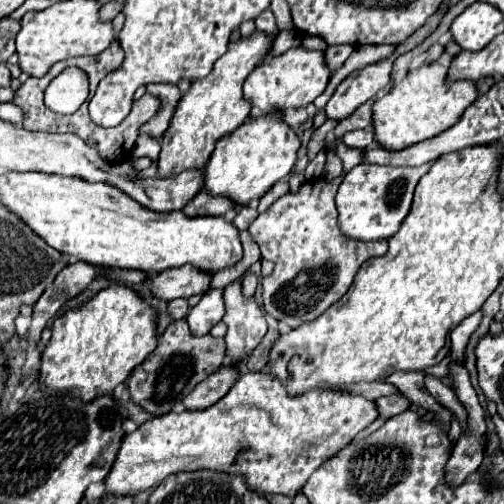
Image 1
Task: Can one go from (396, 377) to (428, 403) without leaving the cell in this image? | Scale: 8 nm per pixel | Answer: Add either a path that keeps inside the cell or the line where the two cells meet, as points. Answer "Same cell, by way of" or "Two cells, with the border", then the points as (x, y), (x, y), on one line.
Same cell, by way of (413, 388)

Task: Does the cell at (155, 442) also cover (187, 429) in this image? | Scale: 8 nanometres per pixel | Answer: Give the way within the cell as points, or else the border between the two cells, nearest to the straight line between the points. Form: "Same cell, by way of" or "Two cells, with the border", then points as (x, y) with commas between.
Same cell, by way of (167, 449)

